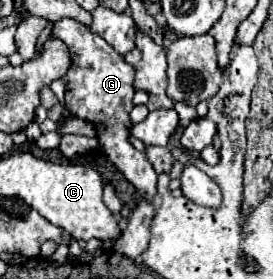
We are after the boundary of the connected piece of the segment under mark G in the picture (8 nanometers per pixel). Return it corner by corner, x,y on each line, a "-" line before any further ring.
63,18
53,25
52,36
60,38
72,52
72,66
66,74
66,106
76,118
90,120
98,130
98,140
104,146
104,152
108,160
124,174
124,178
136,188
138,204
132,210
132,216
128,218
128,228
116,242
116,252
138,258
146,248
150,240
150,220
154,216
154,196
156,196
156,178
152,164
144,156
144,152
138,152
130,142
130,110
134,108
134,68
126,64
124,56
120,56
104,38
92,34
84,24
74,19

